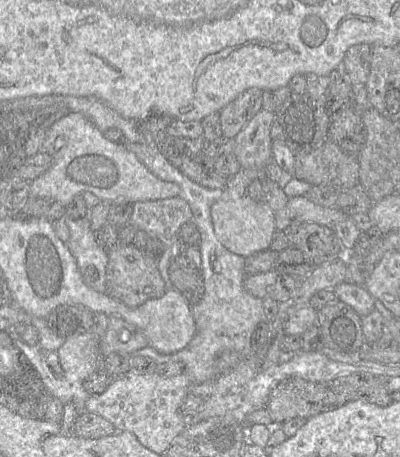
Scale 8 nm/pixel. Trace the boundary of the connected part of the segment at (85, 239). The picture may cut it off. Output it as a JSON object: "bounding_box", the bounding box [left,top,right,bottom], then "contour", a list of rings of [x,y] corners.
{"bounding_box":[65,215,108,281],"contour":[[[65,215],[65,223],[70,230],[67,246],[76,260],[81,275],[85,275],[85,269],[89,266],[94,266],[96,269],[92,275],[94,281],[99,280],[100,275],[105,276],[108,252],[97,244],[88,218],[72,219]]]}

